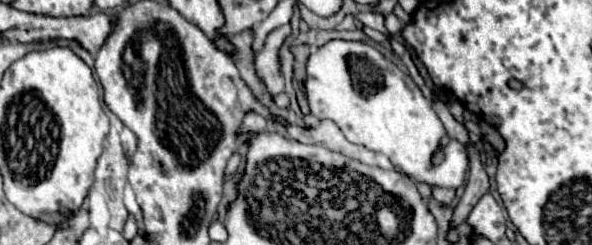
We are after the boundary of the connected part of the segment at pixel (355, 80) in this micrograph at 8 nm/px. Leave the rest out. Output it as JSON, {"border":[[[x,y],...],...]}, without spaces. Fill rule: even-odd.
{"border":[[[329,40],[319,46],[315,52],[309,54],[307,60],[307,102],[311,114],[319,120],[335,122],[345,138],[353,144],[365,146],[373,152],[385,154],[403,174],[413,178],[415,182],[425,182],[429,186],[439,188],[459,188],[466,181],[469,160],[465,148],[457,140],[449,140],[445,144],[445,158],[441,164],[433,164],[435,152],[441,148],[441,140],[447,136],[441,120],[431,108],[431,102],[419,90],[413,90],[405,82],[405,74],[389,62],[377,48],[367,42],[353,42],[353,40]]]}

